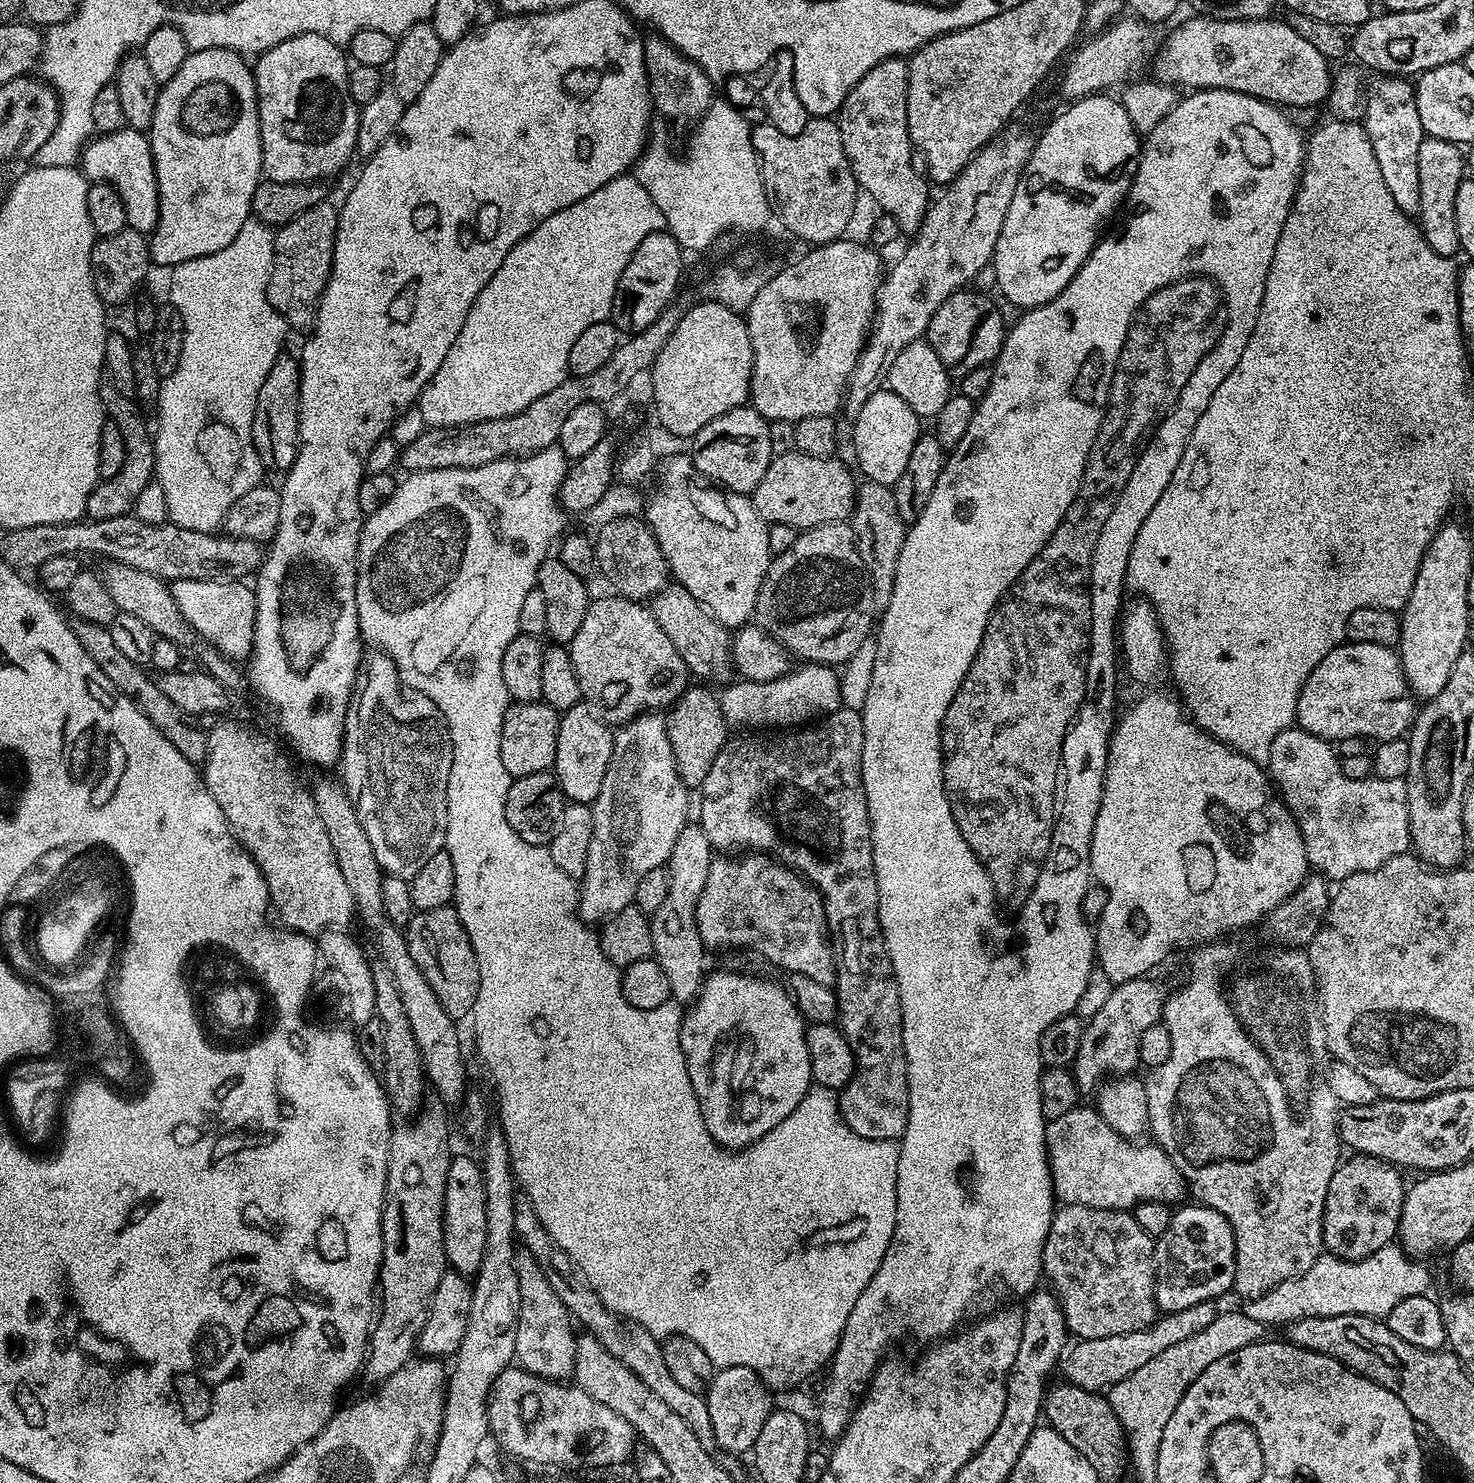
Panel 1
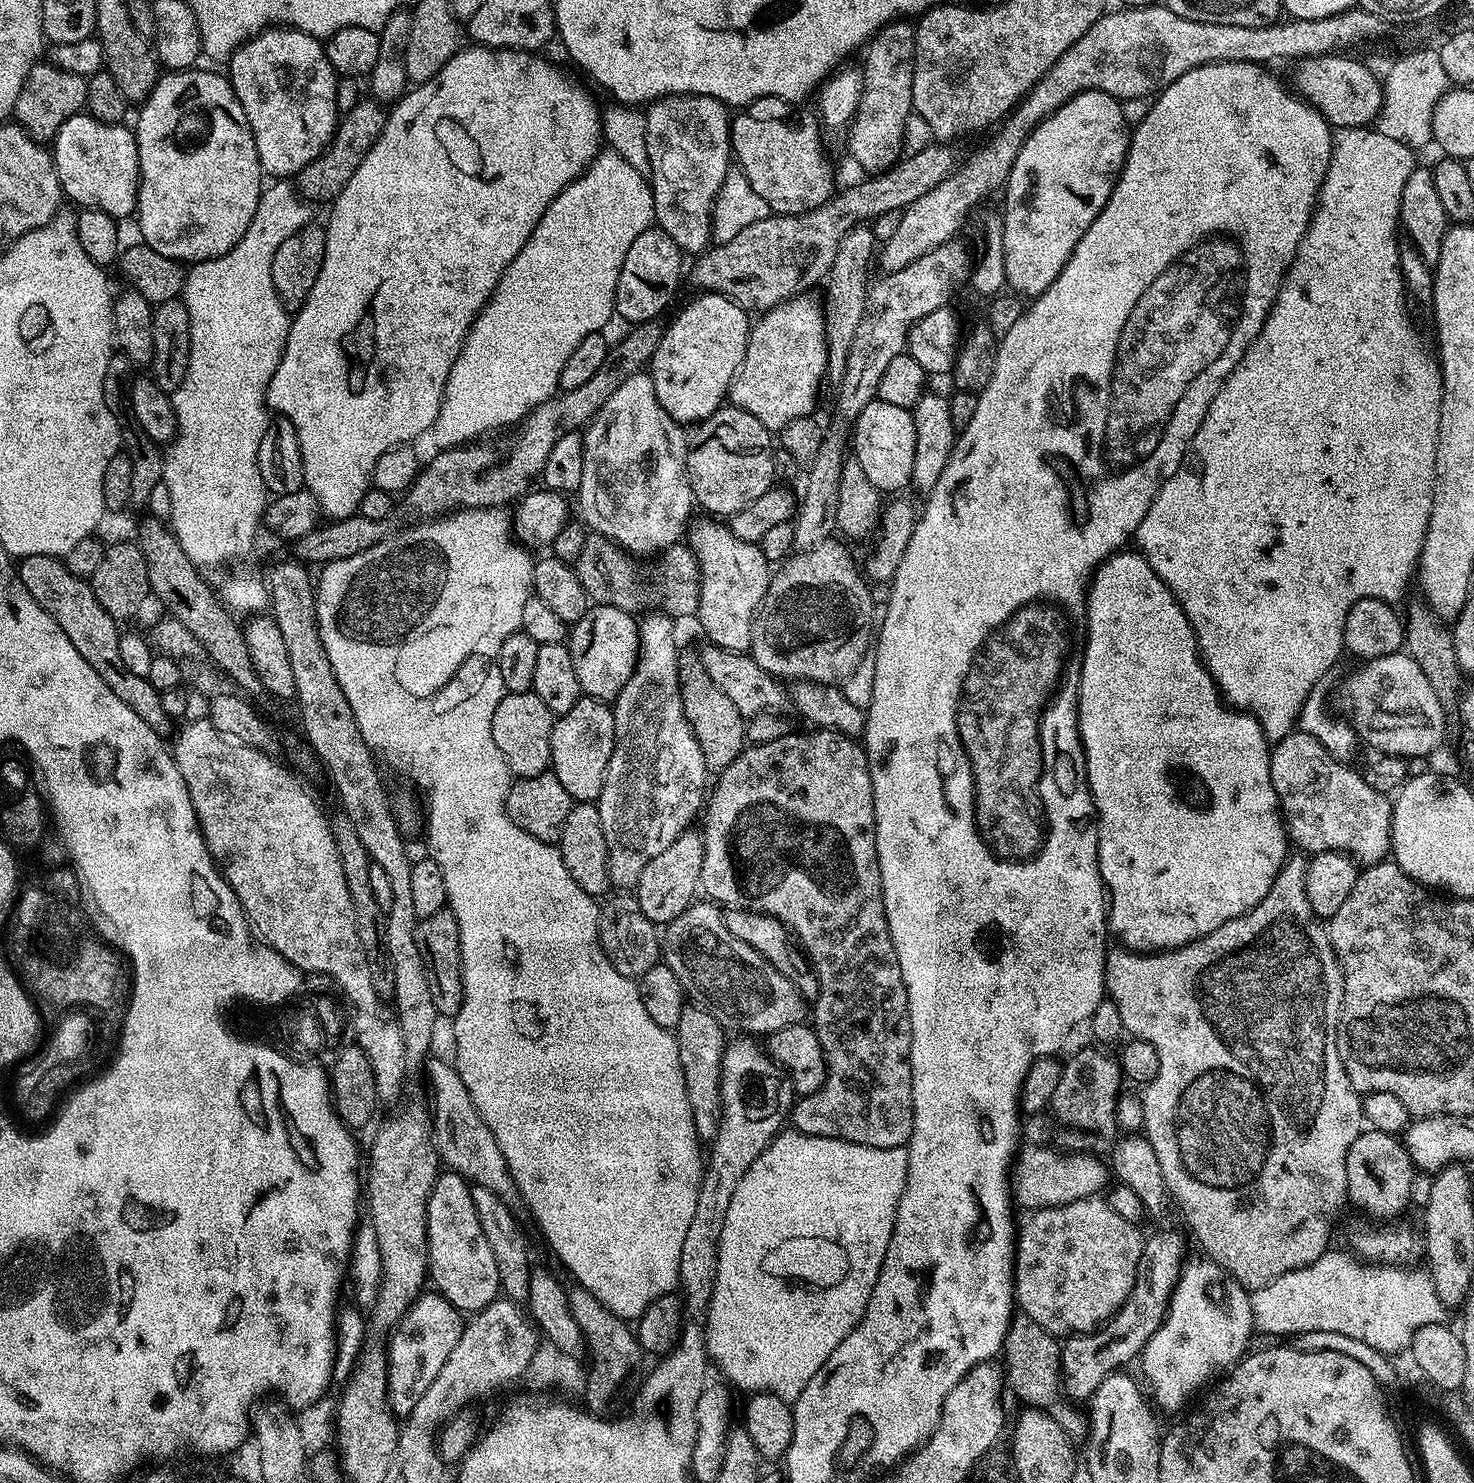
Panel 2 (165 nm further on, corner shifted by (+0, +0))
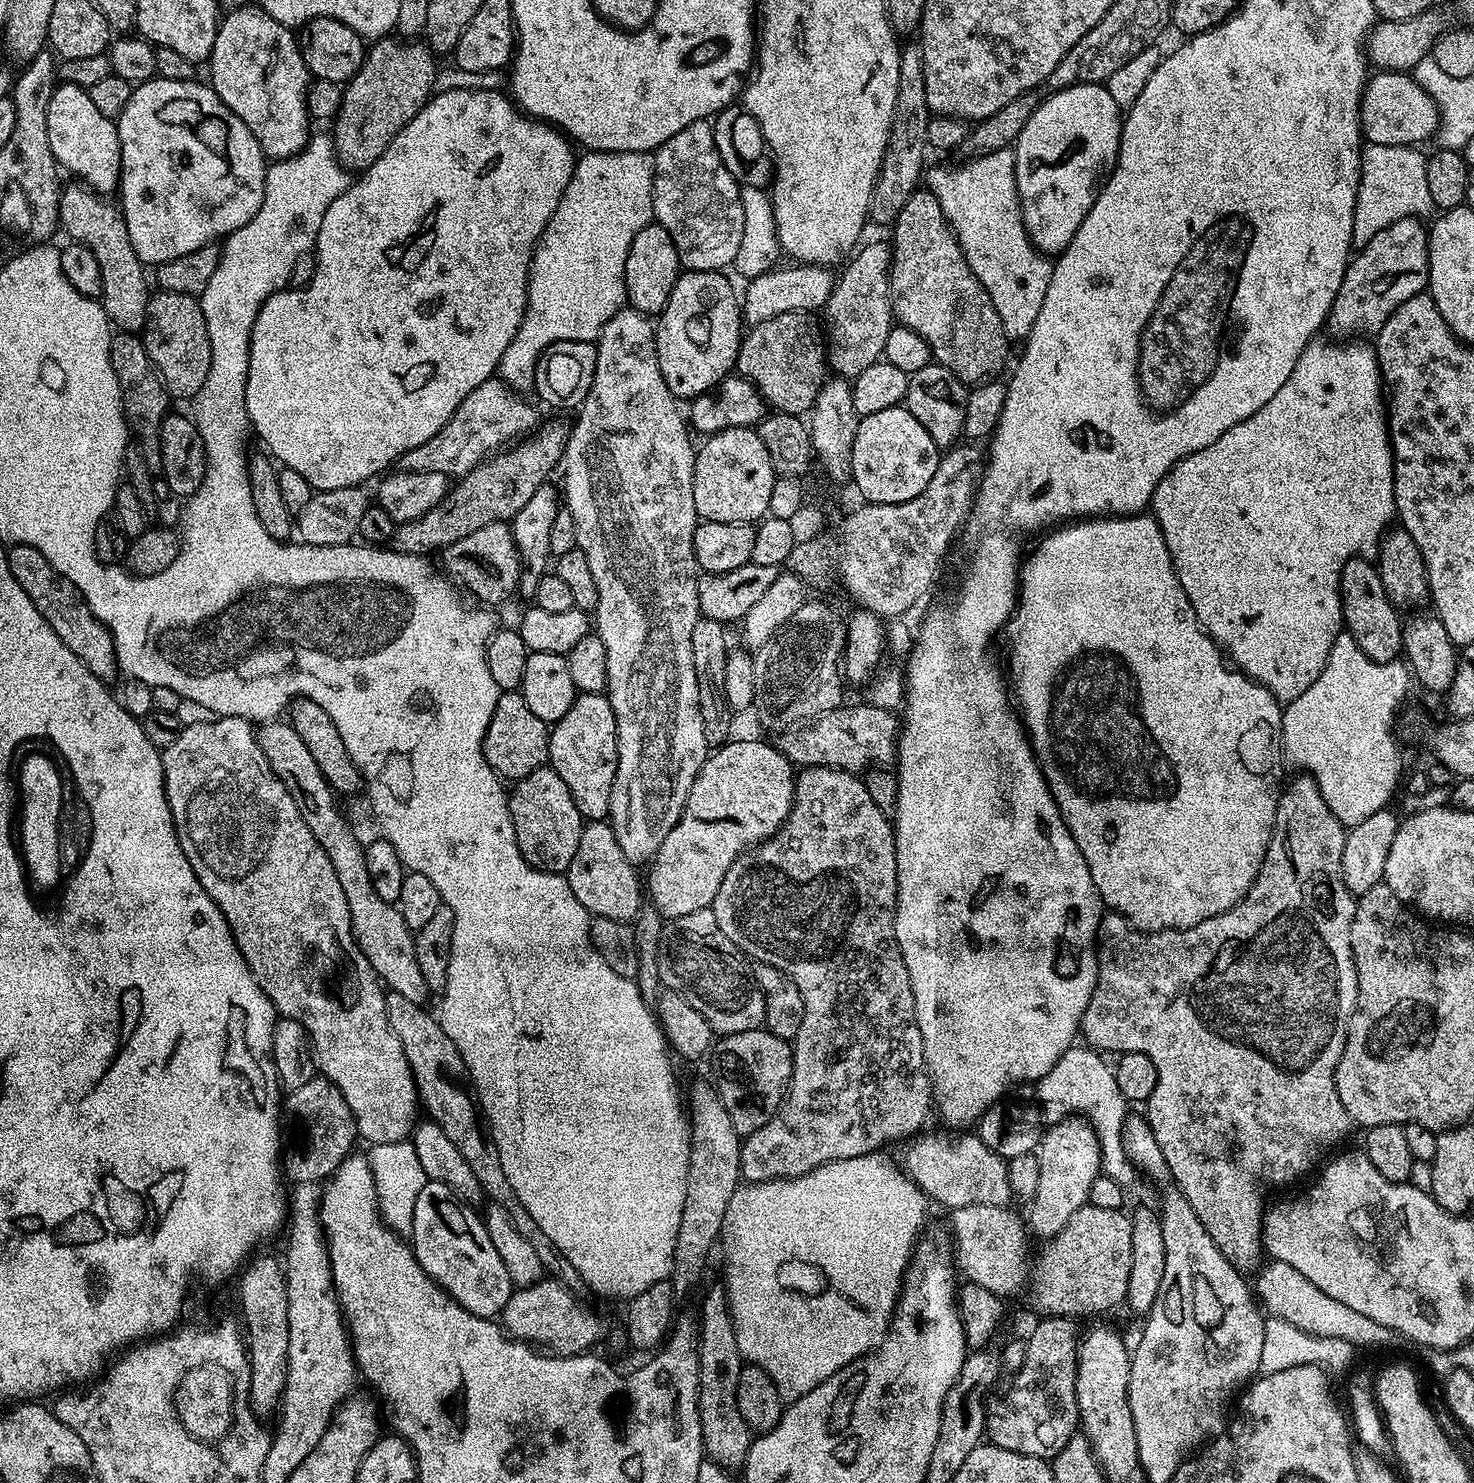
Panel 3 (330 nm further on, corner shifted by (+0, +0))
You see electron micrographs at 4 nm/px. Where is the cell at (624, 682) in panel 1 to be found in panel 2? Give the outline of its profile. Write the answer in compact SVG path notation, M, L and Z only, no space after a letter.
M605 604L589 607L584 617L571 625L566 643L570 658L574 658L574 671L578 674L581 693L593 700L615 701L616 695L634 674L636 662L640 659L637 617L631 612L623 612L621 608Z

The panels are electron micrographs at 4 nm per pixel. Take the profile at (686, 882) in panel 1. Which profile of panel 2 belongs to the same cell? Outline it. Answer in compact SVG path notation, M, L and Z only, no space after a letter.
M686 1006L674 1035L678 1046L678 1058L682 1062L682 1074L686 1082L686 1094L692 1107L692 1121L701 1141L715 1140L720 1125L722 1094L720 1093L720 1067L724 1057L726 1029L703 1006Z

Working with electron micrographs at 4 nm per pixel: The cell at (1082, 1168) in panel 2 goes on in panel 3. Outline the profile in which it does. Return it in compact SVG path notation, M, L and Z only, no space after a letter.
M960 1134L957 1140L952 1136L924 1135L917 1135L907 1145L908 1153L902 1159L902 1167L908 1177L928 1195L929 1201L936 1203L937 1200L945 1204L948 1210L966 1206L1003 1208L1013 1203L1008 1161L987 1148L979 1135Z

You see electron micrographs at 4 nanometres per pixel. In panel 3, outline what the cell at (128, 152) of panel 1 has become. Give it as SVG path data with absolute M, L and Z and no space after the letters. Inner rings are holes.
M61 83L52 92L50 110L46 110L46 134L50 134L50 150L57 165L73 172L93 192L112 194L120 183L120 129L117 121L106 118L90 102L86 88ZM112 192L112 193L108 193Z

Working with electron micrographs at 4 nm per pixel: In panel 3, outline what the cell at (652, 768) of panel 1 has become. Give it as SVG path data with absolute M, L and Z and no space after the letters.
M625 306L621 308L618 314L614 314L614 318L610 318L610 322L606 322L606 326L600 332L599 340L595 341L596 353L598 354L598 362L594 370L594 382L590 386L590 394L586 394L584 403L578 409L580 417L576 420L576 425L571 425L568 433L568 445L564 451L564 459L562 461L562 472L564 468L564 488L562 487L562 496L566 501L566 507L570 510L570 514L574 514L574 526L578 530L578 538L576 539L576 547L582 550L582 554L586 554L586 562L590 562L590 574L594 574L594 586L598 586L598 602L596 603L596 611L594 613L594 632L599 636L602 646L606 646L606 670L608 671L608 682L606 685L606 695L610 706L616 715L616 737L618 738L618 770L614 774L614 790L610 790L610 810L608 811L608 820L614 830L614 838L618 838L618 846L622 846L622 854L626 854L626 858L632 861L633 865L640 866L640 863L651 861L655 856L658 846L662 846L662 842L666 839L666 834L670 834L670 830L674 830L674 826L678 822L678 818L682 814L682 810L686 806L686 798L690 794L690 786L694 786L694 778L698 774L698 770L702 770L704 761L710 755L710 746L706 742L706 730L702 730L702 714L700 713L700 703L698 702L698 678L694 670L694 650L690 647L690 637L694 635L694 622L698 622L701 618L700 603L698 602L698 569L696 566L696 555L694 554L694 534L696 533L696 525L698 517L696 507L694 506L694 465L696 464L697 449L692 448L693 437L690 435L690 424L680 413L681 405L678 403L677 396L670 390L670 386L666 386L666 378L662 378L662 370L658 370L658 354L656 353L656 330L653 321L638 309Z

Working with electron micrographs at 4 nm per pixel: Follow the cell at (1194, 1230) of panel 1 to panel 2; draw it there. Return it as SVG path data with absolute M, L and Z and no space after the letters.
M1156 1232L1144 1242L1144 1253L1134 1278L1132 1293L1106 1323L1091 1332L1073 1334L1063 1341L1060 1349L1062 1392L1069 1401L1091 1401L1098 1386L1109 1374L1123 1369L1144 1351L1146 1342L1158 1330L1168 1313L1168 1299L1176 1288L1180 1269L1186 1263L1184 1240L1176 1232Z

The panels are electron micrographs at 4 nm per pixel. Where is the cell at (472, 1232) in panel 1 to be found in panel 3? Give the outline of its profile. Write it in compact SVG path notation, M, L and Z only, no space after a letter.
M437 1180L421 1183L418 1202L414 1202L410 1247L422 1270L458 1306L475 1316L496 1318L510 1302L514 1285L510 1274L506 1274L506 1262L498 1258L498 1250L494 1250L494 1242L490 1242L490 1234L486 1234L484 1221L476 1211L473 1205L460 1200L450 1186Z

